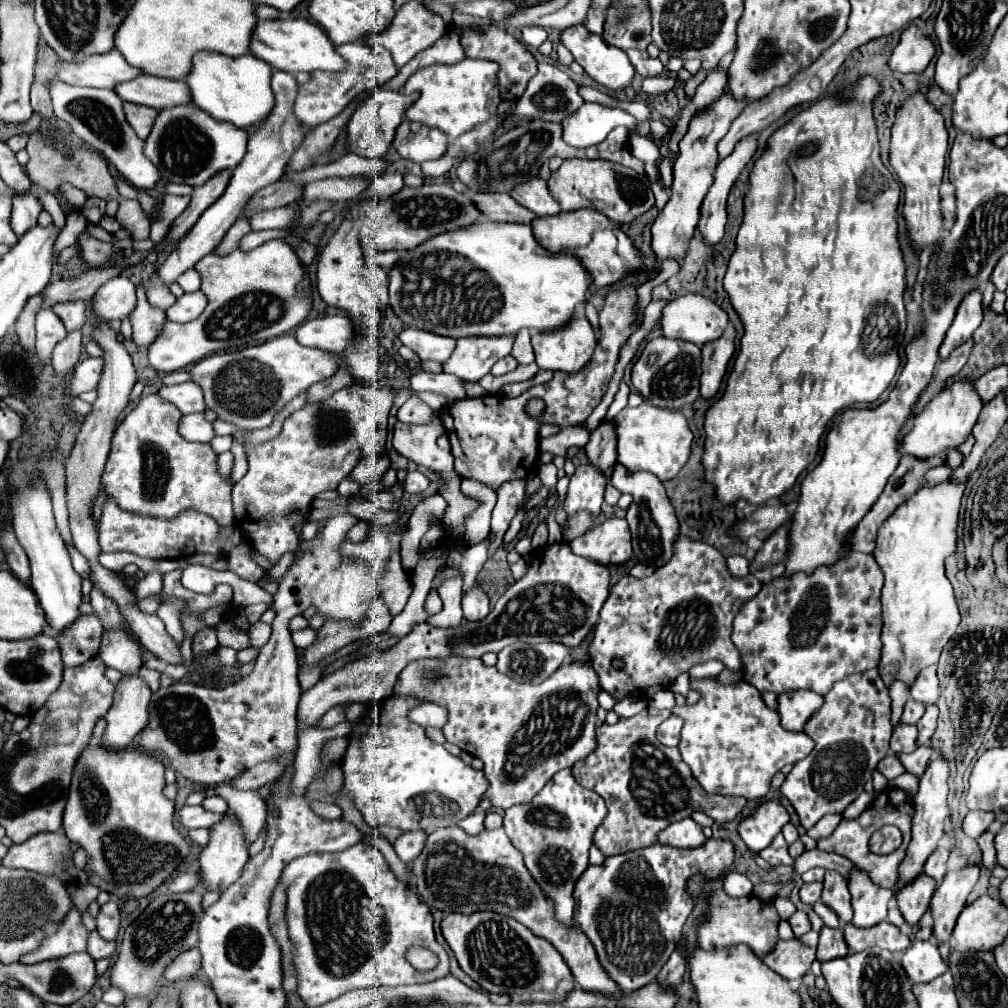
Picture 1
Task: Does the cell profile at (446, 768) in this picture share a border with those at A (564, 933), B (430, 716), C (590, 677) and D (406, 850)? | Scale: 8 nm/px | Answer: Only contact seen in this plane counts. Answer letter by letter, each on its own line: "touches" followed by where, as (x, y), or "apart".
A: touches (442, 827)
B: touches (411, 720)
C: touches (411, 694)
D: touches (416, 829)

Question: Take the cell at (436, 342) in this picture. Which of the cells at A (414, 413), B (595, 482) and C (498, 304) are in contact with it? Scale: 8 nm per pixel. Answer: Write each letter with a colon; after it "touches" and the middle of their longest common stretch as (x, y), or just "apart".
A: apart
B: apart
C: touches (431, 332)

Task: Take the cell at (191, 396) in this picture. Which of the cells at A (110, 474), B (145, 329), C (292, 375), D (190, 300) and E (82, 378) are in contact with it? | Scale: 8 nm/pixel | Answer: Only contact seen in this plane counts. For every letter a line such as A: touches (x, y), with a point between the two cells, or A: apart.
A: touches (169, 402)
B: apart
C: touches (201, 389)
D: apart
E: apart

